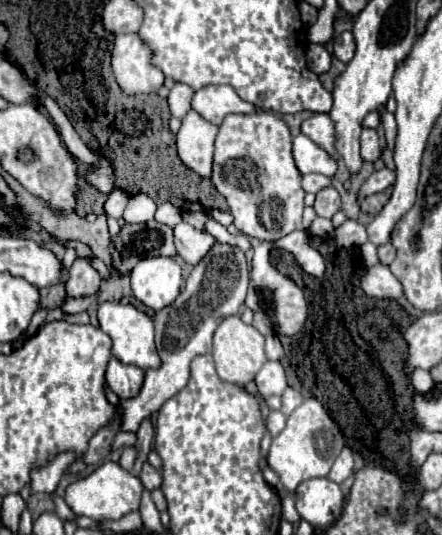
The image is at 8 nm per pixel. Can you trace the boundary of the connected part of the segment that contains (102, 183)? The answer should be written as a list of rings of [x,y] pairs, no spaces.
[[[100,157],[100,167],[92,167],[92,171],[86,175],[86,181],[94,185],[102,193],[112,191],[112,165],[106,157]]]

